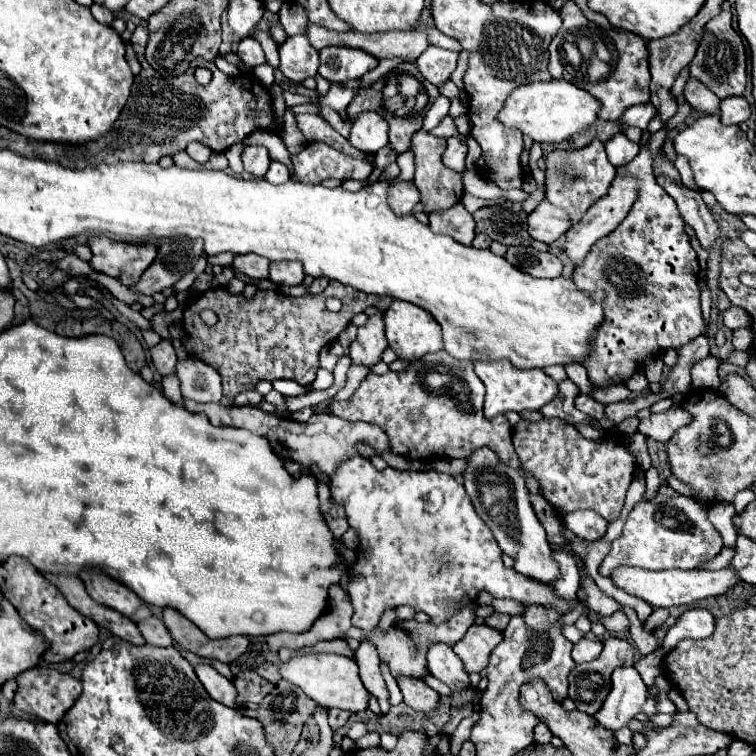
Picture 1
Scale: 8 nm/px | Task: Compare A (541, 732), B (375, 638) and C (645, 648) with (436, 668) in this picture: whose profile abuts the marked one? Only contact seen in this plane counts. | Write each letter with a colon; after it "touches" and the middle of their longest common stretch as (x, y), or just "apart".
A: apart
B: touches (428, 667)
C: apart

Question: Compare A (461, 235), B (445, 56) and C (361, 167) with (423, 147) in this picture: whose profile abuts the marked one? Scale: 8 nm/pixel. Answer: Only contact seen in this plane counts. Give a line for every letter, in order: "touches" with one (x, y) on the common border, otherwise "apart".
A: touches (444, 209)
B: apart
C: apart

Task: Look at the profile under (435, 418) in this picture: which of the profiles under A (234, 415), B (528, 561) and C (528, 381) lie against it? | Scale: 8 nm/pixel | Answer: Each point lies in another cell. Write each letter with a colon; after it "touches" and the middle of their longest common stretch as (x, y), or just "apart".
A: touches (363, 421)
B: touches (503, 463)
C: touches (484, 395)

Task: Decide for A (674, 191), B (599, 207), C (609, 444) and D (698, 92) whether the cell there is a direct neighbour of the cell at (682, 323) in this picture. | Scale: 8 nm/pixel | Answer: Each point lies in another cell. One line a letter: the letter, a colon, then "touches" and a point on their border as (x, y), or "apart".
A: touches (674, 202)
B: touches (621, 221)
C: apart
D: touches (690, 104)

